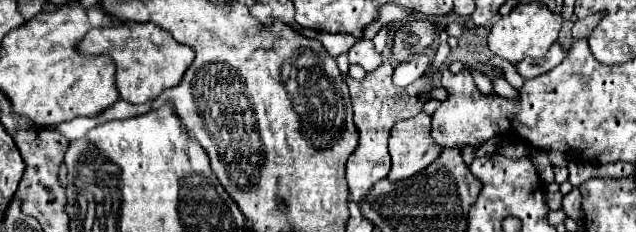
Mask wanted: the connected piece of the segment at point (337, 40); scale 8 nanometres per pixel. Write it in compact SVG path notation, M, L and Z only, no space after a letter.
M299 29L299 33L303 37L309 37L309 39L315 39L315 41L321 41L321 45L325 45L323 49L327 49L327 53L331 57L339 57L341 53L347 53L353 43L355 43L355 37L349 37L349 35L327 35L327 33L317 33L317 31L311 31L311 29Z

